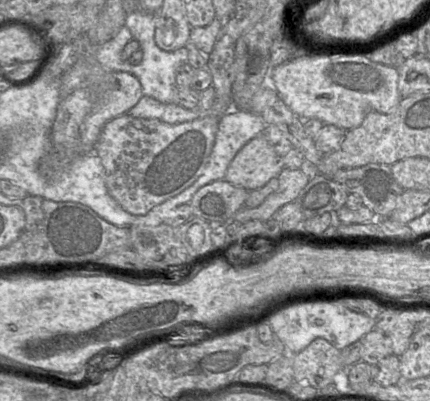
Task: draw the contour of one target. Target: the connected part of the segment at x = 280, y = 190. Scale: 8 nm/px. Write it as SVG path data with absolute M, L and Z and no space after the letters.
M314 167L300 169L284 168L277 176L279 184L276 191L271 193L259 206L255 208L243 207L231 219L244 223L251 220L265 222L273 217L275 212L287 203L296 200L311 178Z

